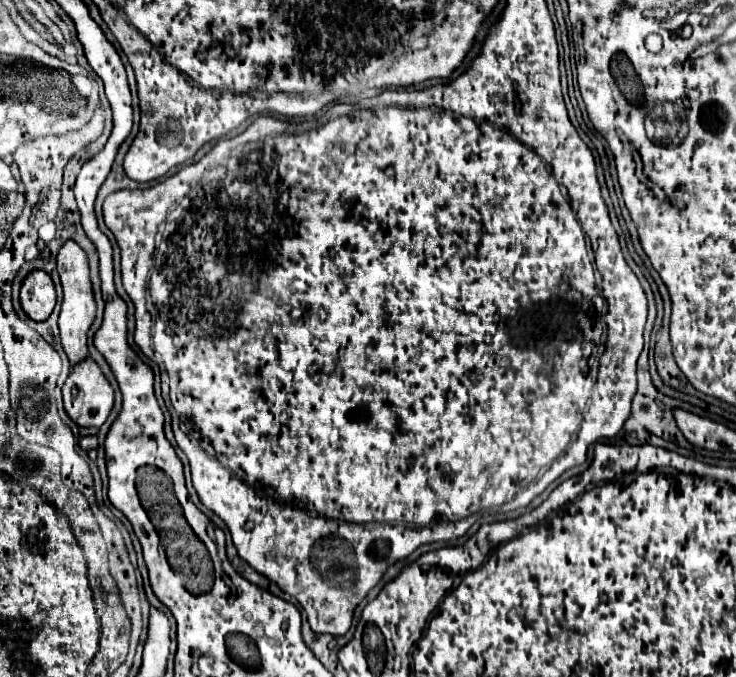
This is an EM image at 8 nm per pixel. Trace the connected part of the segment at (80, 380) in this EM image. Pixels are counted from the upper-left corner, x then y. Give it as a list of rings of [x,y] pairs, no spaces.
[[[91,358],[71,370],[63,386],[63,404],[77,426],[99,428],[107,420],[113,402],[113,388]]]

